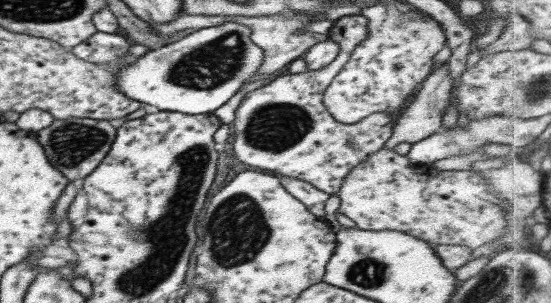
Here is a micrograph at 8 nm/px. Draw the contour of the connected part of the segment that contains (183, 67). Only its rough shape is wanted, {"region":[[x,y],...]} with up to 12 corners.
{"region":[[213,22],[117,68],[125,98],[212,114],[255,74],[249,26]]}

